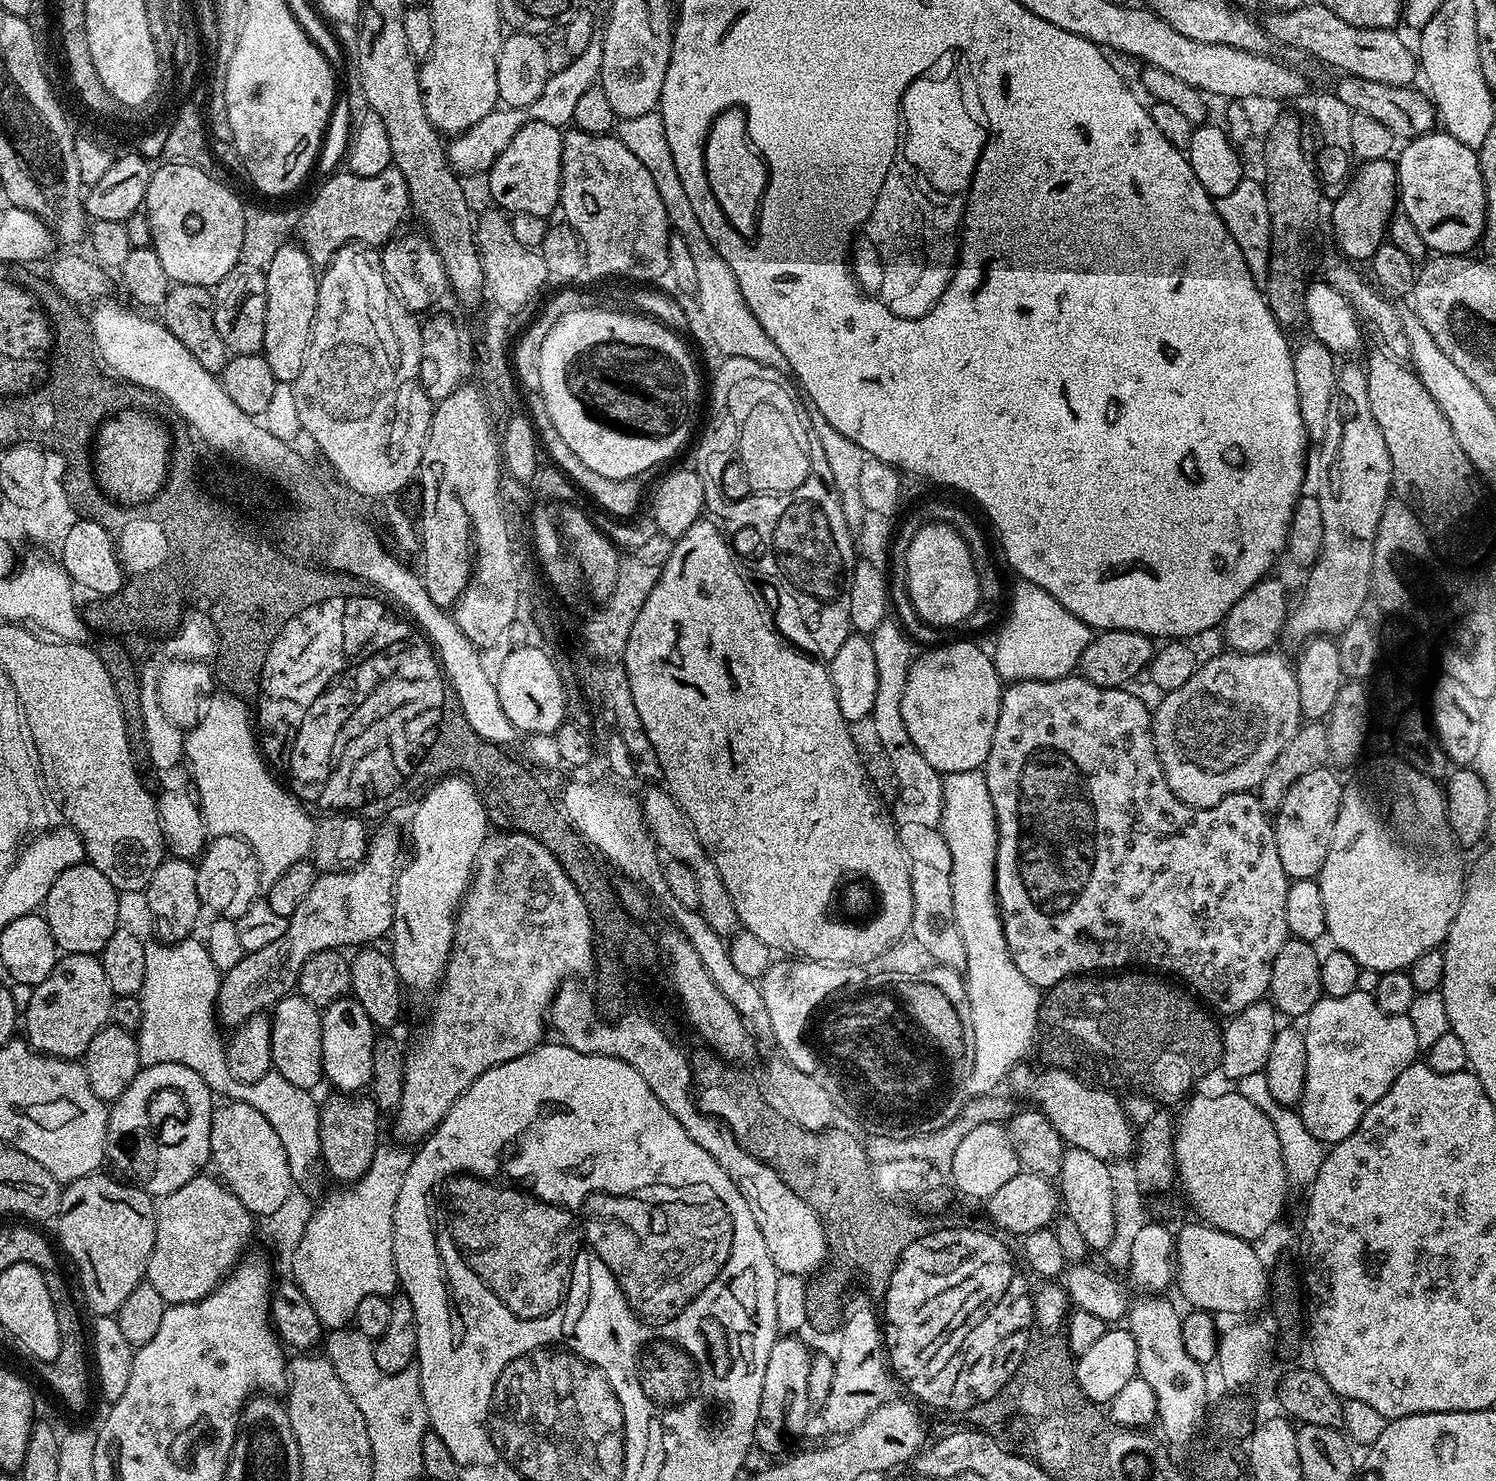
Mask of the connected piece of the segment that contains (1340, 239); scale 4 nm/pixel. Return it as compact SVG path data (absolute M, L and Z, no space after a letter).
M1391 159L1363 161L1355 169L1350 183L1331 204L1335 247L1353 262L1371 261L1376 248L1385 243L1388 225L1398 208L1395 163Z

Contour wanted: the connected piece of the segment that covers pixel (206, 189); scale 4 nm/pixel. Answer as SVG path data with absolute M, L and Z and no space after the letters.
M167 162L160 165L152 173L143 207L148 213L152 247L169 281L214 286L240 263L245 205L211 172Z

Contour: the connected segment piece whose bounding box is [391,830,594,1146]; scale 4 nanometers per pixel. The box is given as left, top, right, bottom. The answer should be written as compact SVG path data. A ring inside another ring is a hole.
M496 830L488 835L484 839L484 845L476 859L472 878L468 881L468 890L464 893L464 898L461 900L456 914L452 952L448 956L448 964L444 968L443 977L434 993L436 1001L432 1004L432 1013L428 1016L428 1025L425 1026L424 1033L413 1042L412 1049L410 1047L407 1049L404 1058L402 1096L400 1104L397 1105L394 1115L391 1117L391 1119L393 1118L392 1132L400 1139L400 1142L412 1146L431 1136L433 1130L442 1122L442 1118L446 1118L450 1106L454 1106L458 1097L478 1077L486 1074L486 1070L490 1070L502 1062L510 1062L541 1044L545 1039L544 1028L546 1032L546 1021L550 1016L552 999L556 996L556 991L559 990L560 985L569 978L584 978L580 976L586 975L591 970L592 944L594 945L592 915L588 912L586 902L578 894L574 882L570 882L566 870L562 870L562 866L554 858L554 854L550 854L550 850L546 850L546 846L542 846L542 842L530 838L525 832Z

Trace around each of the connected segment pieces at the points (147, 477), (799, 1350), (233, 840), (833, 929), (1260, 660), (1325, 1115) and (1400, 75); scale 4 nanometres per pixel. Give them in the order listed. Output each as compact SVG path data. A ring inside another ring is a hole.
M140 406L132 407L129 412L112 412L112 416L116 416L116 420L108 420L108 428L100 428L100 433L94 437L100 480L115 495L138 500L156 488L156 482L162 476L164 446L175 442L174 428L171 423L158 428L158 414Z
M781 1335L766 1358L766 1378L762 1378L762 1402L758 1406L755 1447L764 1452L780 1452L795 1436L804 1432L808 1424L808 1411L814 1401L808 1393L810 1366L813 1353L795 1335Z
M216 836L197 863L196 878L201 907L213 917L236 919L257 901L261 891L258 860L247 841L239 836Z
M701 518L694 522L686 534L682 534L672 545L672 551L665 561L660 572L660 579L650 590L640 613L634 619L633 629L630 630L629 641L625 648L625 674L628 675L630 694L634 702L634 710L638 710L638 718L642 718L642 726L646 730L646 738L650 738L650 746L654 746L654 754L658 754L658 762L662 773L663 783L667 791L676 799L676 805L684 812L685 818L692 823L692 829L696 832L698 842L706 850L706 854L714 862L716 876L730 890L730 898L734 902L734 910L738 914L743 931L754 934L754 938L762 938L766 942L769 950L778 951L780 954L791 954L796 958L805 960L817 960L823 964L852 964L855 966L867 966L874 958L886 951L892 944L905 939L909 935L912 926L912 915L914 914L914 894L910 890L910 870L908 869L908 859L904 856L904 851L900 845L900 839L896 833L896 821L892 818L889 805L884 804L884 800L872 789L872 784L868 781L868 772L864 769L862 753L856 748L851 740L849 721L842 718L842 710L838 710L838 698L834 694L832 679L827 667L819 659L813 658L797 650L789 641L780 635L779 631L764 617L764 612L760 609L760 604L756 601L754 593L748 589L748 584L744 581L742 573L736 569L736 560L732 557L732 552L728 549L728 544L724 541L724 536L720 533L720 528L712 520Z
M1276 650L1222 652L1221 656L1210 657L1205 664L1203 661L1190 682L1167 693L1152 712L1152 741L1170 790L1192 808L1213 808L1218 802L1227 800L1230 794L1259 789L1262 778L1266 778L1266 770L1270 770L1282 746L1294 738L1302 723L1298 682L1290 660L1279 656Z
M1357 990L1342 998L1324 996L1315 1004L1306 1017L1302 1031L1306 1038L1306 1082L1304 1097L1300 1099L1298 1113L1306 1130L1321 1141L1331 1146L1350 1138L1362 1122L1366 1110L1390 1090L1394 1078L1402 1074L1411 1064L1417 1063L1418 1039L1415 1038L1414 1026L1407 1015L1392 1015L1379 1008L1375 995L1371 991Z
M1305 2L1300 8L1288 11L1273 11L1268 17L1263 17L1262 27L1273 41L1285 44L1288 48L1297 48L1300 52L1309 52L1317 56L1324 64L1332 68L1341 68L1341 73L1357 76L1358 78L1370 78L1370 82L1389 84L1390 86L1408 86L1418 76L1418 56L1415 51L1408 49L1408 44L1399 36L1399 31L1391 28L1363 28L1362 26L1350 26L1350 22L1342 22L1338 14L1326 10L1322 2Z

